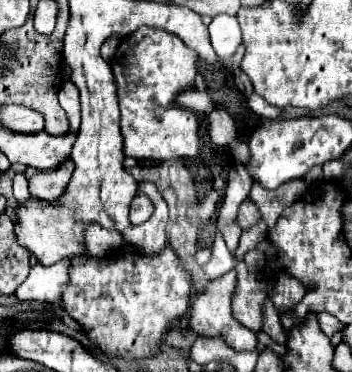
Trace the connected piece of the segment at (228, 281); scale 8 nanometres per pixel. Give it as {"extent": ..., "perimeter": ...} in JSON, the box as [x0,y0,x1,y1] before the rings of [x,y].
{"extent":[186,270,256,352],"perimeter":[[[230,270],[226,276],[210,282],[202,294],[196,294],[192,298],[192,314],[190,318],[186,320],[186,324],[196,330],[200,336],[224,336],[226,342],[230,344],[230,348],[238,350],[238,352],[252,352],[256,350],[256,338],[254,338],[254,332],[248,330],[246,326],[238,324],[234,318],[232,318],[232,312],[230,312],[230,298],[232,298],[232,292],[236,288],[236,270]]]}

